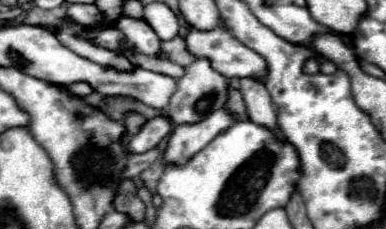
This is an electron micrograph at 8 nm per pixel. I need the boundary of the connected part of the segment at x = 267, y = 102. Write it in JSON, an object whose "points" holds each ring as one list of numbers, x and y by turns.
{"points":[[240,78,240,94,246,104,248,118,252,122,272,126,272,130,276,130,276,134,280,134,280,138,284,138,284,134,280,132,280,128,276,124,276,114,272,110,272,98,270,98,266,86,262,82,258,82,256,78]]}

